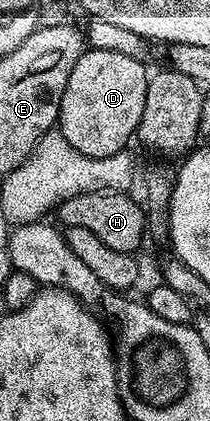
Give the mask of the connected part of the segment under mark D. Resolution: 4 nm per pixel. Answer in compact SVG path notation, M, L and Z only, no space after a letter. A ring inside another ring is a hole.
M88 49L85 50L82 57L78 57L78 65L74 65L74 69L70 69L70 81L66 81L66 93L62 93L62 105L60 106L60 117L58 120L58 130L62 133L62 137L66 137L66 141L70 141L70 145L74 145L74 149L78 149L78 153L86 153L86 157L110 157L114 153L125 150L125 148L129 146L127 144L128 142L133 142L138 125L142 121L142 109L146 109L146 85L148 84L148 80L150 78L150 71L147 71L144 66L145 64L141 62L141 60L135 59L134 57L126 57L122 53L110 53L110 49L98 49L97 51Z

